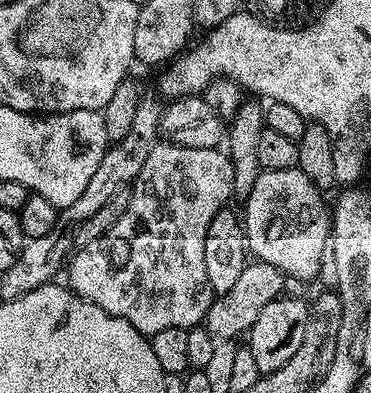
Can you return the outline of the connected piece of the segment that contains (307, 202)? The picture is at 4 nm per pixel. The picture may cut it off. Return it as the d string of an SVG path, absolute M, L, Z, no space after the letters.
M298 167L286 171L265 169L258 175L250 195L243 202L244 236L253 258L270 263L284 272L285 278L308 281L320 273L320 264L330 249L330 209L324 206L321 190Z

